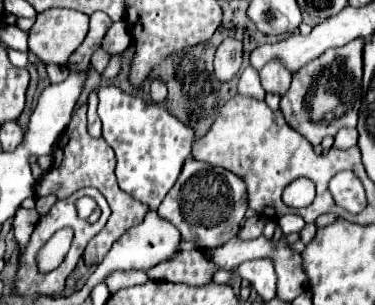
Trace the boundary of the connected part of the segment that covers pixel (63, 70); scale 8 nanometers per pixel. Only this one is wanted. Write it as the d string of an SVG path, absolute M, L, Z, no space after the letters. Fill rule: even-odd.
M47 65L47 73L49 73L51 83L61 83L69 75L67 67L63 67L63 65Z

